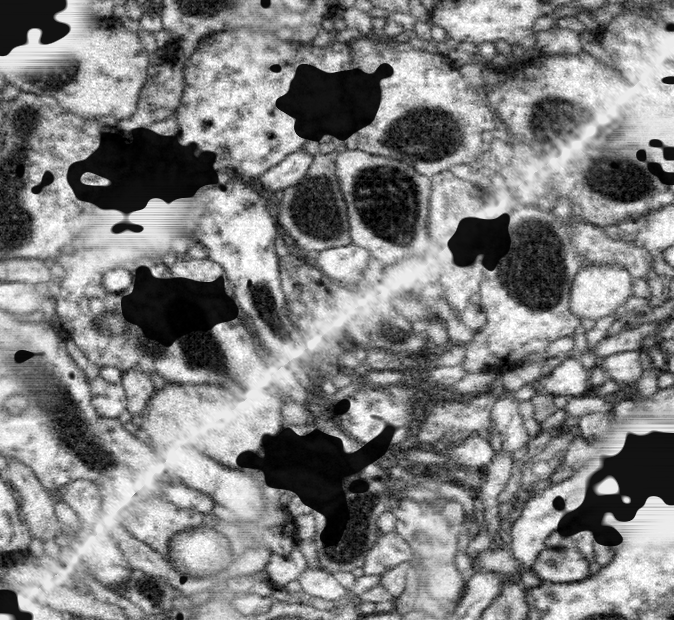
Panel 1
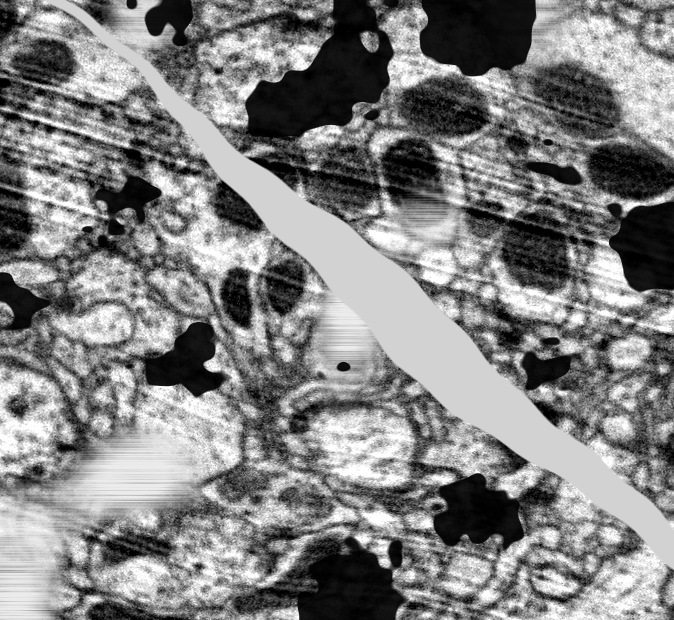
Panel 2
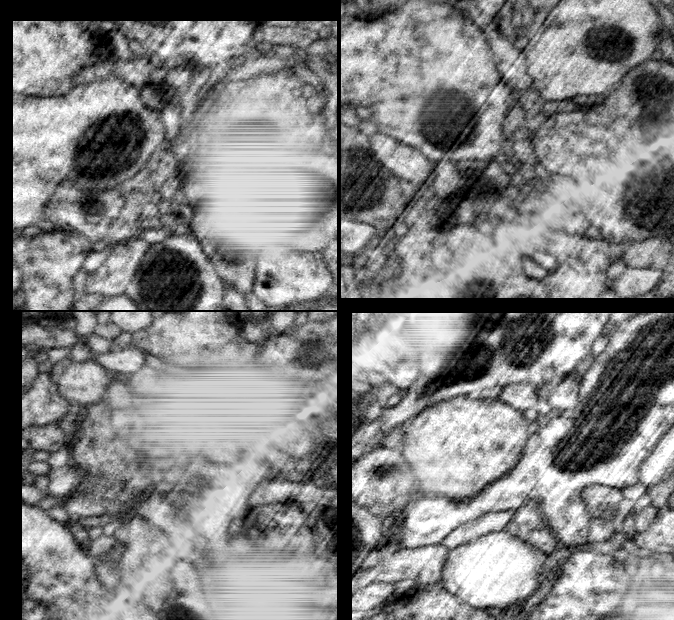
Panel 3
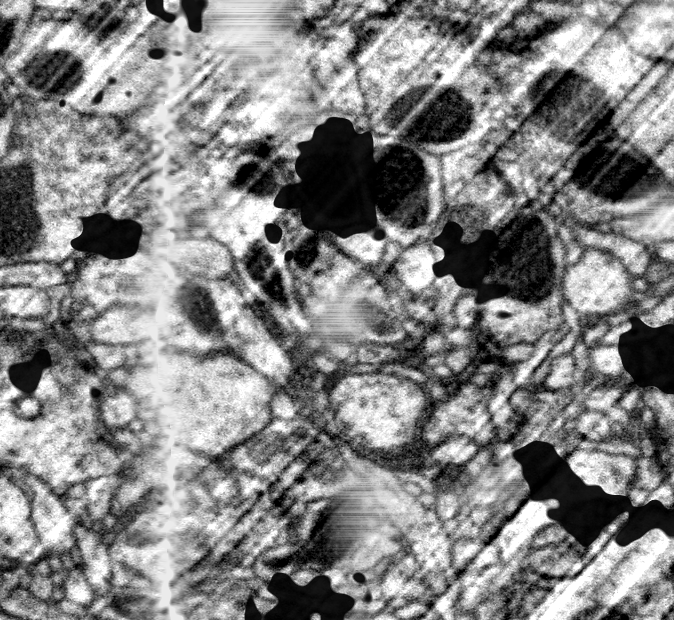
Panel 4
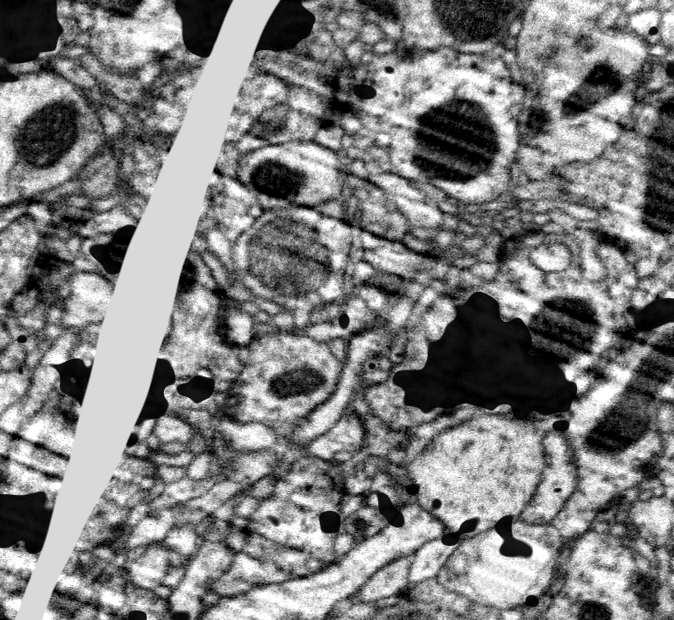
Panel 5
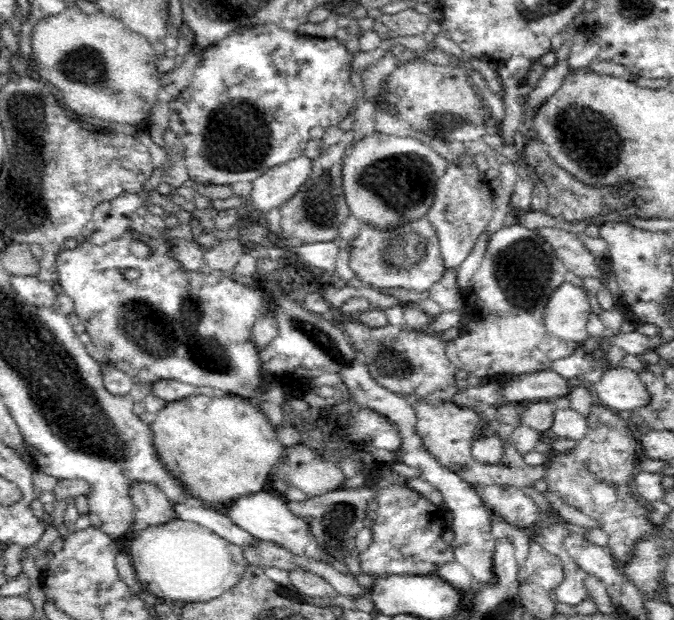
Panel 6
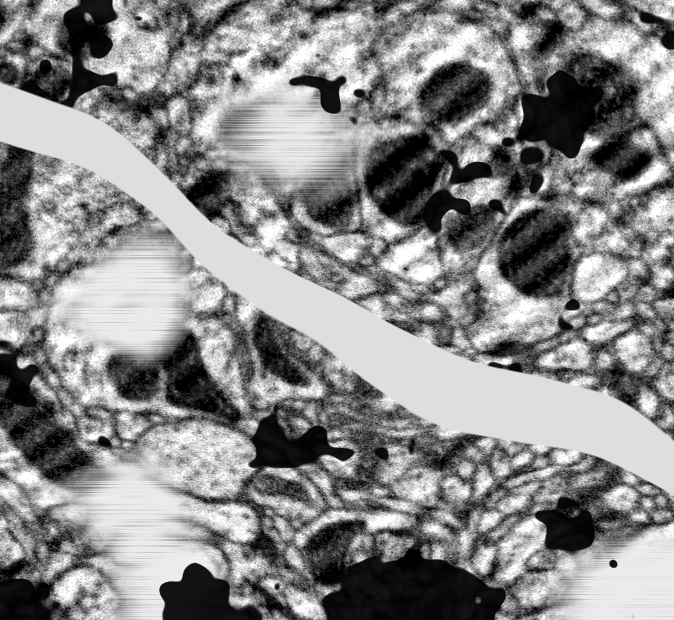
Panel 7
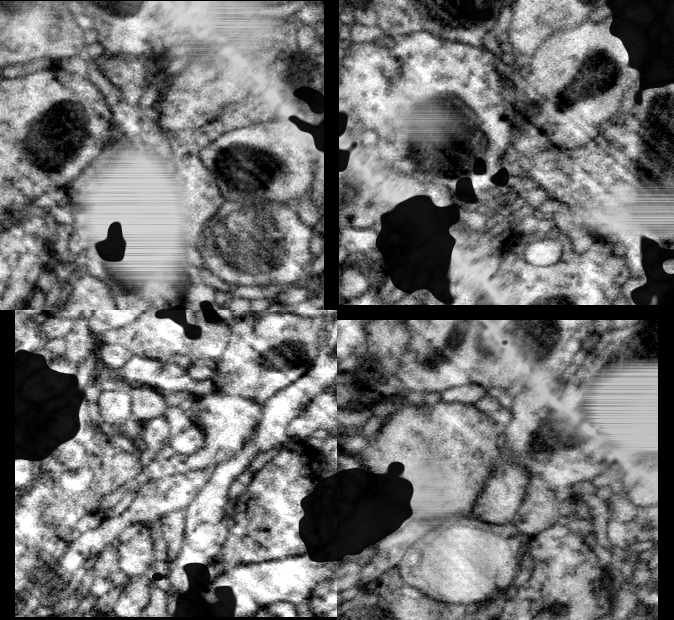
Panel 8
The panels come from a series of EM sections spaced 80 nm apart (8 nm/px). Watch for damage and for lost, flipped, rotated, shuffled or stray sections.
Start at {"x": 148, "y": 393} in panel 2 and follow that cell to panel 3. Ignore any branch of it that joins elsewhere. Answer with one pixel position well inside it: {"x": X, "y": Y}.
{"x": 456, "y": 447}

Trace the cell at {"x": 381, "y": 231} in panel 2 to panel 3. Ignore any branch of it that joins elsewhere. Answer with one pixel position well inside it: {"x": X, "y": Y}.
{"x": 352, "y": 237}

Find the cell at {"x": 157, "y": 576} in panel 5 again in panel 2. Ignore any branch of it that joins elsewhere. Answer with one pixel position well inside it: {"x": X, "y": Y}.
{"x": 556, "y": 582}

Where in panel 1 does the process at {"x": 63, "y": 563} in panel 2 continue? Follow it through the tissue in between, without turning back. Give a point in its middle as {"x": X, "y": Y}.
{"x": 38, "y": 512}

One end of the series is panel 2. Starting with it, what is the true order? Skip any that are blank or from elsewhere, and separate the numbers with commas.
2, 4, 1, 7, 3, 6, 8, 5

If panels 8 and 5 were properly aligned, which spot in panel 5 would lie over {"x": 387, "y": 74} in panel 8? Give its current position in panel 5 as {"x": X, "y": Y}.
{"x": 406, "y": 84}

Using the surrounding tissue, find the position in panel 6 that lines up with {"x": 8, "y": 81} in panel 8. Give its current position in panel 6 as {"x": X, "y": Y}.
{"x": 642, "y": 90}

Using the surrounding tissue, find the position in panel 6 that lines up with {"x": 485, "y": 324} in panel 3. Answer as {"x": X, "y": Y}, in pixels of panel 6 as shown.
{"x": 194, "y": 316}

